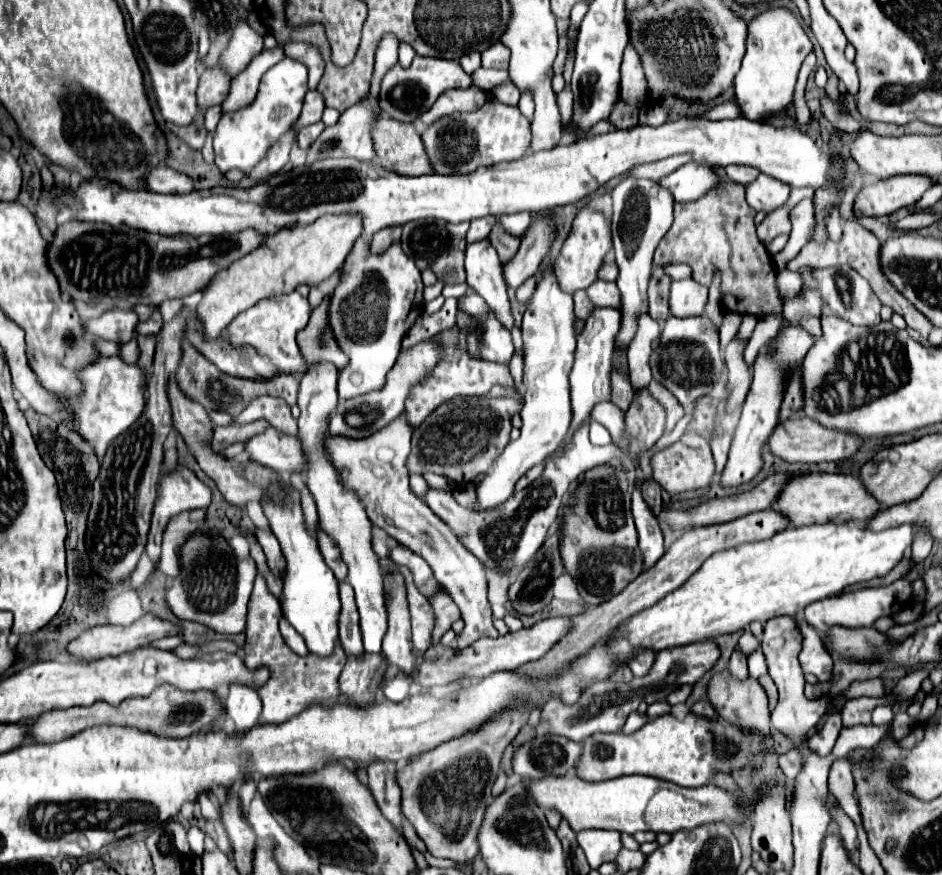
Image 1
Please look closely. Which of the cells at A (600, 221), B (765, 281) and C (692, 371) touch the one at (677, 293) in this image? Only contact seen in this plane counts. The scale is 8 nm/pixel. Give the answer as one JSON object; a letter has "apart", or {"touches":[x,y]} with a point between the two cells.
{"A":"apart","B":{"touches":[699,283]},"C":{"touches":[682,317]}}

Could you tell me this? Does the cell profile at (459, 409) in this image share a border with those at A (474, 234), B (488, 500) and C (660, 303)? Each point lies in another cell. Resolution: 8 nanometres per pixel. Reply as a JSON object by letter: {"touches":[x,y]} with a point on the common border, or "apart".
{"A":"apart","B":{"touches":[498,456]},"C":"apart"}

